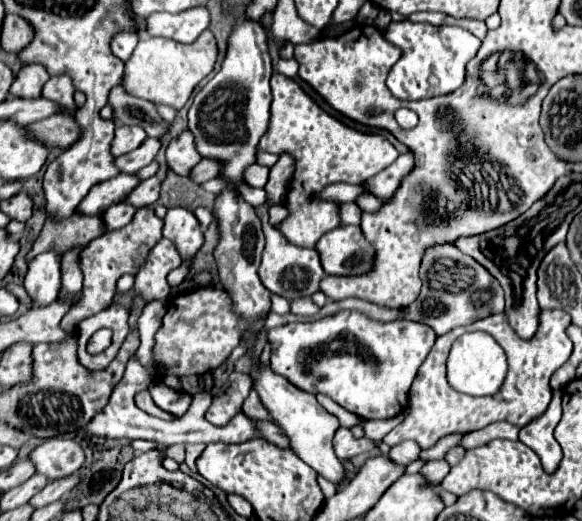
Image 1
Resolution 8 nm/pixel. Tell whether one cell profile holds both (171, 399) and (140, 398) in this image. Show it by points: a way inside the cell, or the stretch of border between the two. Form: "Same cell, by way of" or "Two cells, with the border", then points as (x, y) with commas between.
Two cells, with the border (148, 389), (156, 406), (159, 406), (166, 412), (175, 414), (177, 417)

